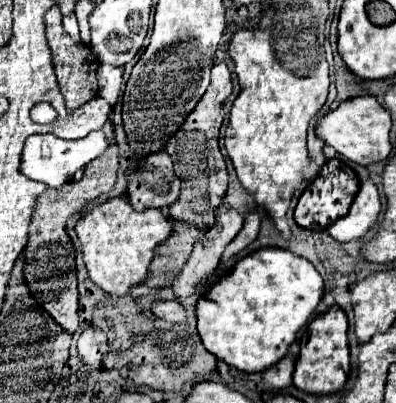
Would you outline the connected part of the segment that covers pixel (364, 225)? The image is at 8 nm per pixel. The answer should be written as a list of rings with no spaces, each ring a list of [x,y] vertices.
[[[362,180],[360,190],[354,196],[354,202],[352,202],[348,214],[344,218],[338,218],[338,222],[334,222],[328,228],[328,232],[338,242],[358,240],[372,228],[378,214],[380,214],[378,190],[372,180]]]

